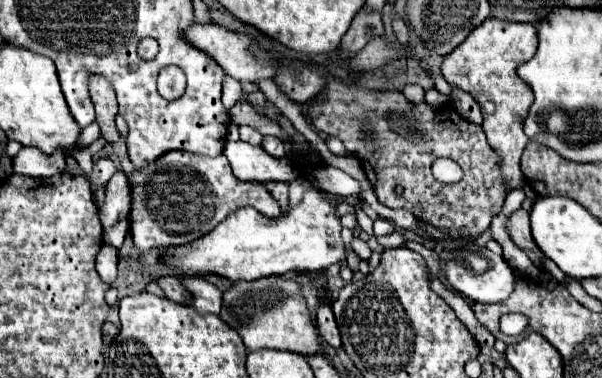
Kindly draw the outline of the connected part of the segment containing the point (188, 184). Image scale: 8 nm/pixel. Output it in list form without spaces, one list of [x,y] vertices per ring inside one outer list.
[[[167,152],[159,160],[131,178],[131,234],[137,250],[181,246],[209,234],[233,210],[253,206],[269,218],[277,218],[281,208],[263,184],[241,182],[233,176],[227,158],[195,156],[191,152]]]

